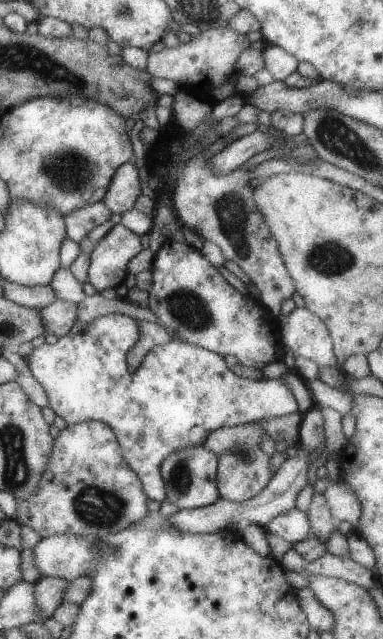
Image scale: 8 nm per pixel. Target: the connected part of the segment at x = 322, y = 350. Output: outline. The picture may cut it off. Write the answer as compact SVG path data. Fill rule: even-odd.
M295 307L289 314L276 318L281 328L279 340L294 357L307 358L318 368L336 365L328 331L309 310Z

